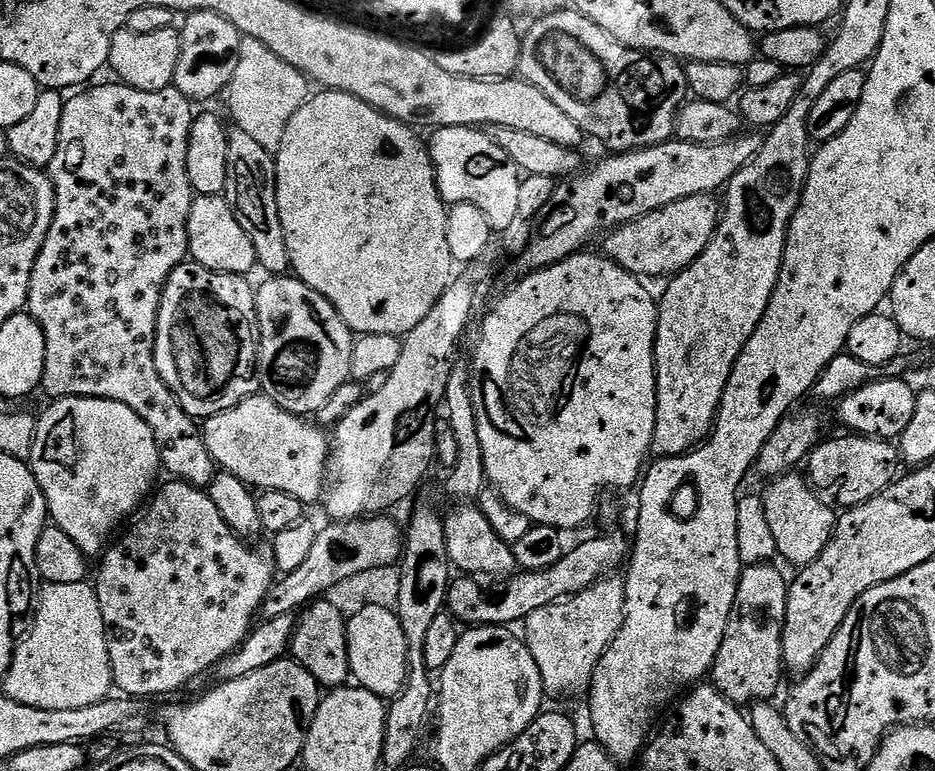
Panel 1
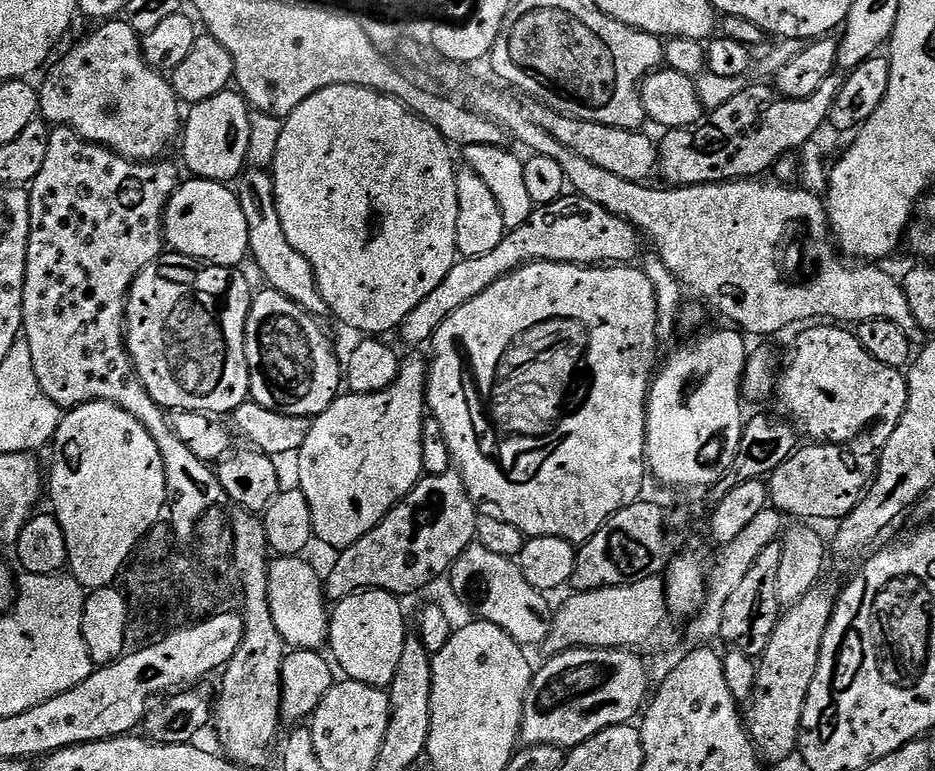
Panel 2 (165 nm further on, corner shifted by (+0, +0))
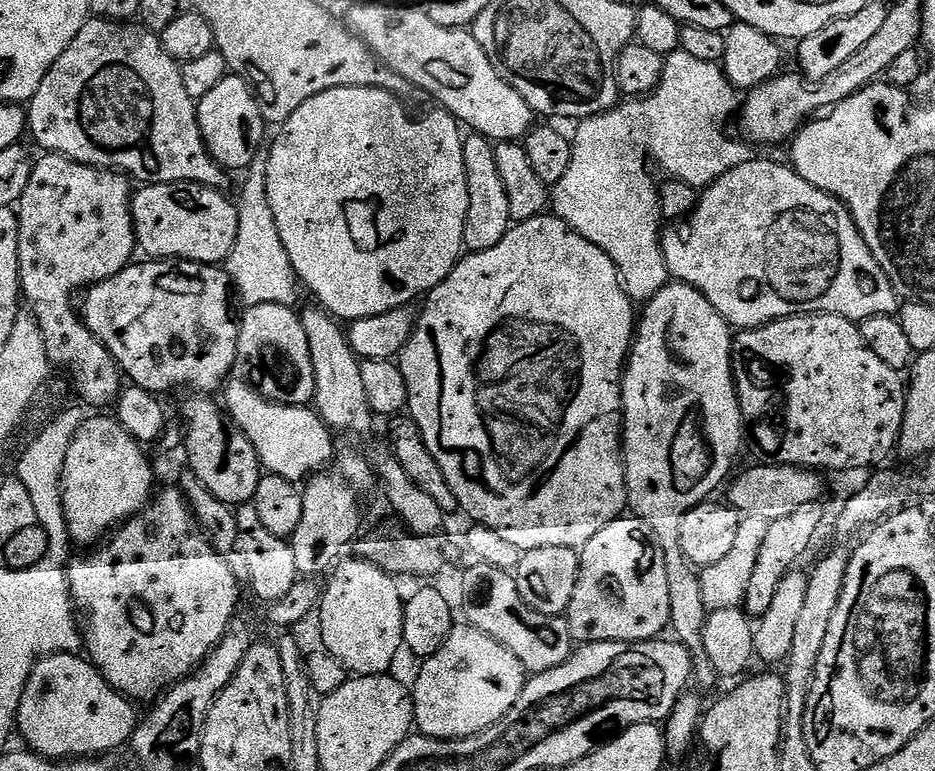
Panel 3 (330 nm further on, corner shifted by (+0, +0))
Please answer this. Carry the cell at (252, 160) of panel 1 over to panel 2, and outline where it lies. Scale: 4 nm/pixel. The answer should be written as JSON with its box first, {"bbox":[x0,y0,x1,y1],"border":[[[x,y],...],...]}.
{"bbox":[238,166,329,318],"border":[[[252,166],[239,177],[238,195],[242,214],[246,214],[246,230],[250,230],[250,242],[248,251],[251,263],[258,266],[264,275],[264,284],[273,288],[278,294],[290,298],[302,310],[317,318],[324,318],[329,315],[326,302],[318,290],[318,282],[310,262],[286,242],[286,230],[282,230],[282,218],[278,218],[276,209],[276,195],[274,194],[274,182],[267,171]]]}

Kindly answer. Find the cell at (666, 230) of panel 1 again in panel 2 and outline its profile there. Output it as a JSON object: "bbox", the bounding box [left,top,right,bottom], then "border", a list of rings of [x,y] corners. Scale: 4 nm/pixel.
{"bbox":[398,194,640,345],"border":[[[565,194],[552,204],[533,207],[530,218],[522,226],[505,231],[502,242],[490,250],[490,254],[465,256],[457,259],[456,264],[442,278],[442,283],[422,298],[410,314],[400,324],[398,336],[408,344],[427,345],[432,335],[470,298],[478,298],[482,290],[490,290],[498,278],[508,272],[518,270],[523,264],[538,260],[555,264],[579,264],[581,266],[628,266],[640,252],[638,229],[620,216],[610,214],[598,202],[590,202],[575,194]]]}

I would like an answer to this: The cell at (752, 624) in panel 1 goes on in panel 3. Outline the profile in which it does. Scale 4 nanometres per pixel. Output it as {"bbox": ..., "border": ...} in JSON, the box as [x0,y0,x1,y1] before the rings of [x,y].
{"bbox":[742,503,824,618],"border":[[[819,503],[802,506],[794,510],[794,514],[786,514],[786,518],[768,521],[766,538],[762,542],[762,550],[758,550],[758,562],[754,565],[754,574],[750,577],[750,587],[746,589],[746,598],[742,605],[749,617],[759,618],[770,610],[774,603],[774,594],[778,594],[778,582],[786,578],[786,574],[797,567],[796,564],[808,552],[820,523],[824,520],[824,512]]]}

